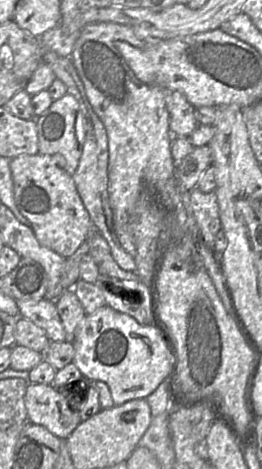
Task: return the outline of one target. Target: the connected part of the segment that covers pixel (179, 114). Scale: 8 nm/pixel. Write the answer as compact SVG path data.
M169 92L166 96L169 112L169 128L173 137L189 138L200 125L195 116L195 106L180 92Z

